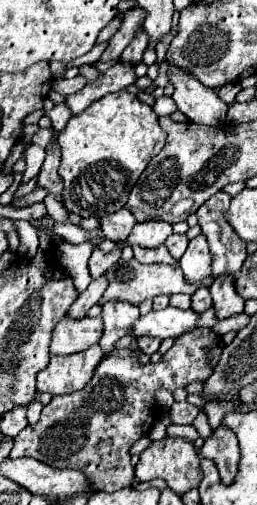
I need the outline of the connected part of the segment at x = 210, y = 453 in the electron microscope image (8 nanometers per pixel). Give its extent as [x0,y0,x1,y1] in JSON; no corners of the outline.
[202,426,240,484]

